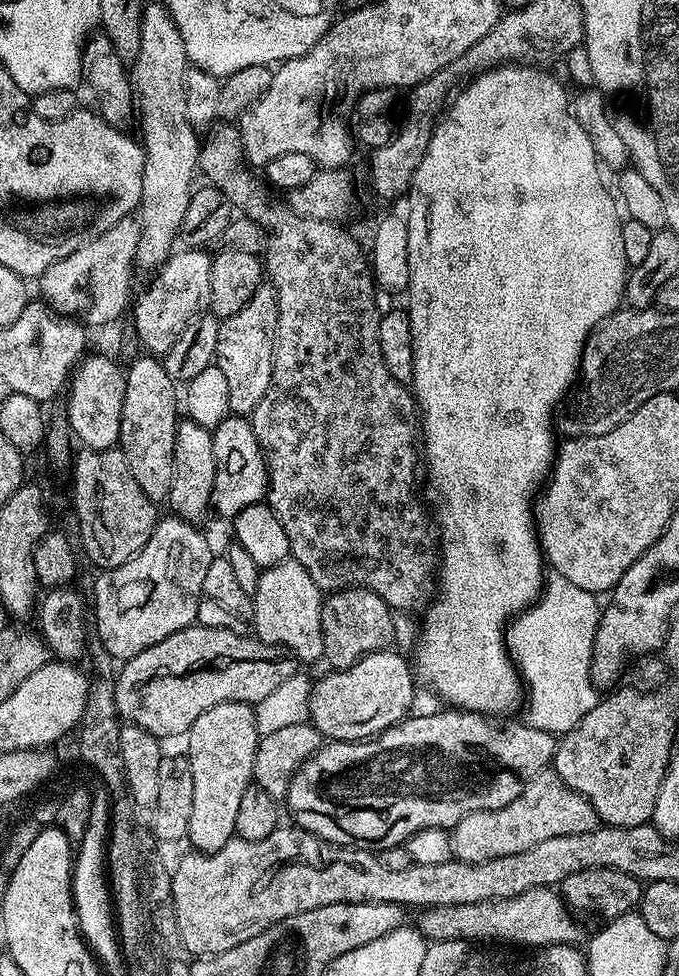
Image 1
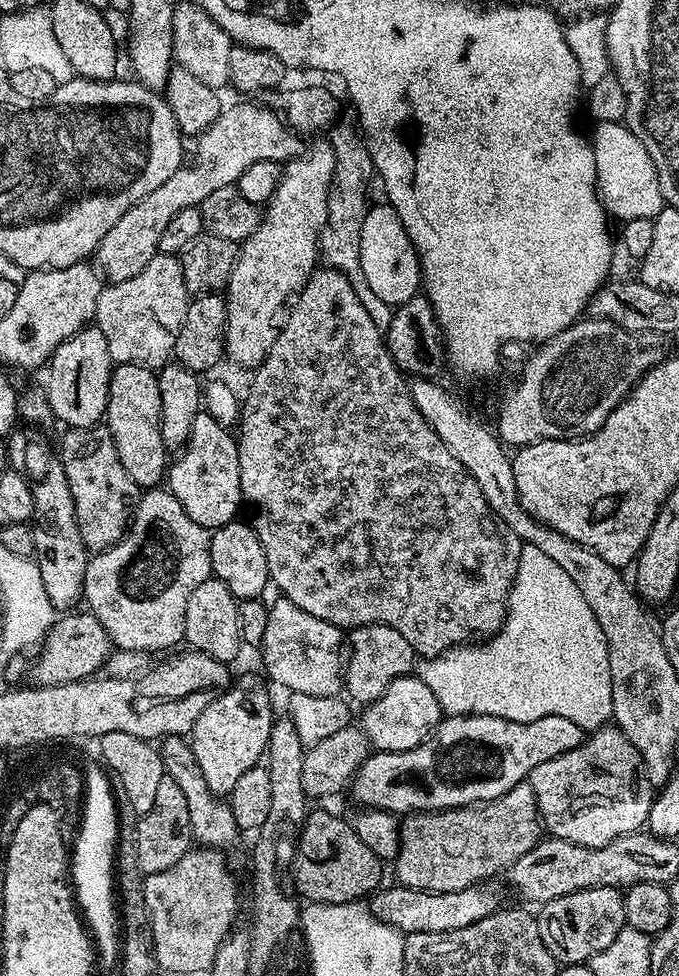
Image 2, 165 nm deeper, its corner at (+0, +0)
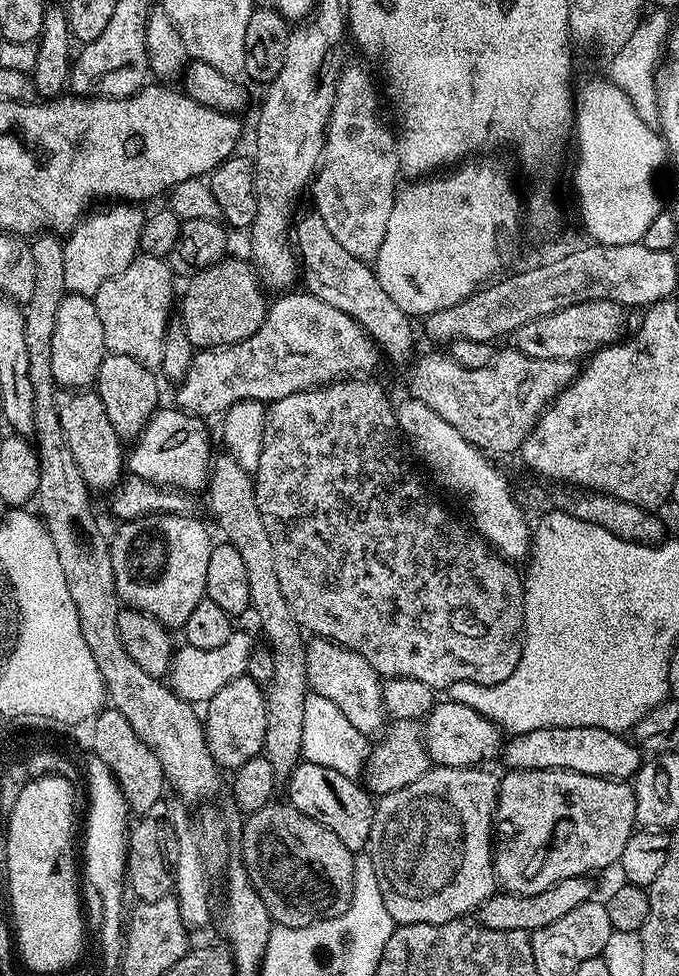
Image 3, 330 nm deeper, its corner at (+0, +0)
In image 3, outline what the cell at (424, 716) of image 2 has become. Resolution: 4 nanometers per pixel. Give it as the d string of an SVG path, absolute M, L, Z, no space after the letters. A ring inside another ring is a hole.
M444 700L433 703L422 720L424 745L433 765L441 768L471 768L488 762L501 749L502 730L487 715L460 700Z

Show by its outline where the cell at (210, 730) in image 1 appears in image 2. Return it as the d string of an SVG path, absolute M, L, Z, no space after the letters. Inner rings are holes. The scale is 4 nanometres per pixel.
M244 676L239 680L240 677L231 686L213 695L190 733L198 770L202 770L206 786L210 786L210 790L221 798L227 797L228 792L234 790L239 776L261 763L268 751L268 739L274 723L269 685L256 676Z

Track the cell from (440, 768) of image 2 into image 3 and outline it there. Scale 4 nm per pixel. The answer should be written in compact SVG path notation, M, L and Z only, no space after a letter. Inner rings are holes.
M554 726L542 730L517 732L503 745L504 768L515 770L574 770L607 780L631 781L642 763L642 753L621 733L594 726Z

